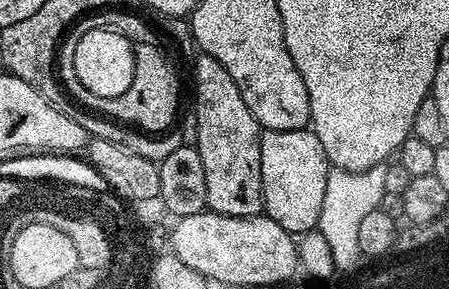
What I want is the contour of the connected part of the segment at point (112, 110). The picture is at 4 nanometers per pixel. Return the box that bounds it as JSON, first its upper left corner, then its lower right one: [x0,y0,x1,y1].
[55,43,181,135]

